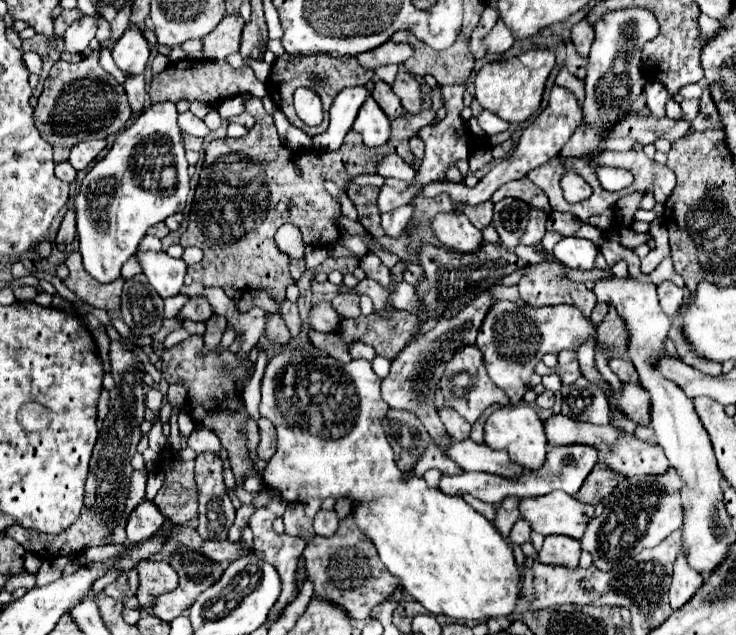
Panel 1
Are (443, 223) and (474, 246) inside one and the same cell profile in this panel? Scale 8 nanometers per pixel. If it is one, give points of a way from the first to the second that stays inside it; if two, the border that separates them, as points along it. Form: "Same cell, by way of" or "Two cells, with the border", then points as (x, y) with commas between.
Same cell, by way of (458, 236)

